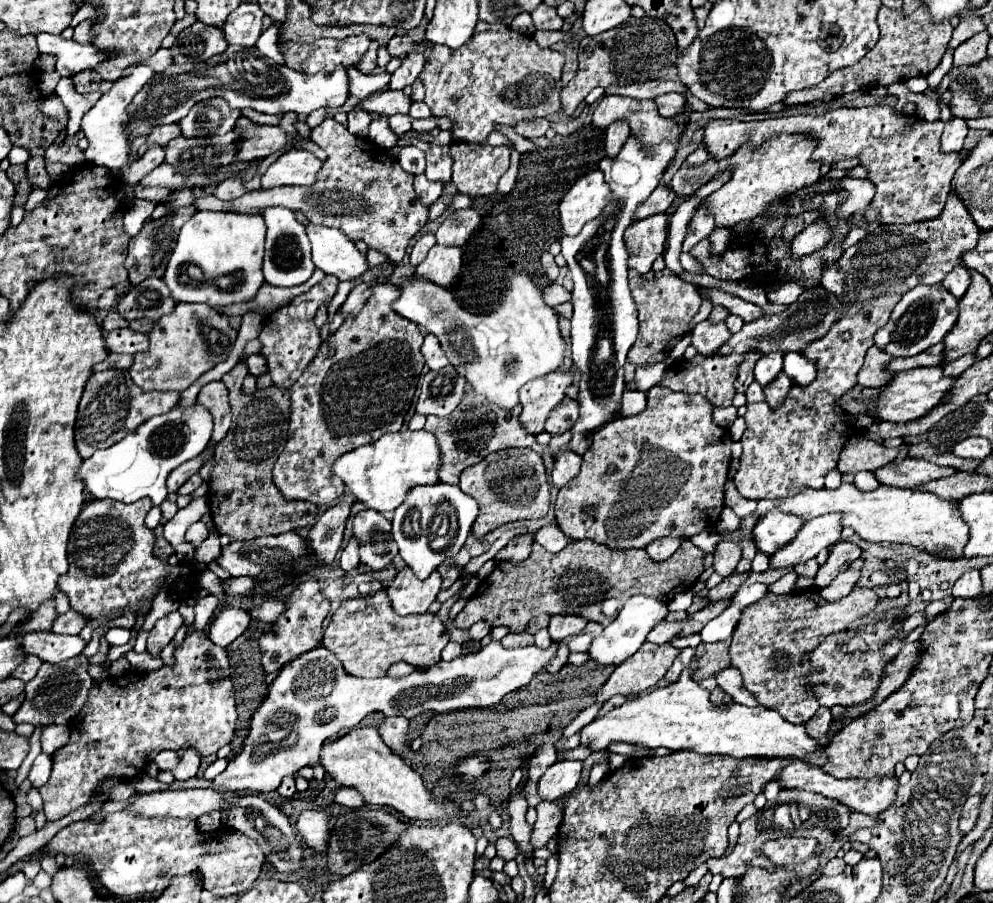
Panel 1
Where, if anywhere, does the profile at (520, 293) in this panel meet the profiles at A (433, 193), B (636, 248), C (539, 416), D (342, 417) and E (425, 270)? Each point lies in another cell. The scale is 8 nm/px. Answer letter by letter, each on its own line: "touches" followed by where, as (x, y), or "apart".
A: apart
B: apart
C: touches (532, 379)
D: touches (402, 315)
E: touches (430, 282)

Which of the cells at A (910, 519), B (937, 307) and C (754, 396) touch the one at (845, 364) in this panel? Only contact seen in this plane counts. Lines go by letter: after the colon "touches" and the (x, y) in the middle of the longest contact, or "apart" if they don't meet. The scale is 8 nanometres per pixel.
A: touches (790, 492)
B: touches (899, 301)
C: touches (756, 402)

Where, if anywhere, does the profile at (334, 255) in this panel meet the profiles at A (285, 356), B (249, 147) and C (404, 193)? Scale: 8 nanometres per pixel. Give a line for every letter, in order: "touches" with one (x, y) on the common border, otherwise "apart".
A: touches (334, 275)
B: apart
C: touches (335, 228)

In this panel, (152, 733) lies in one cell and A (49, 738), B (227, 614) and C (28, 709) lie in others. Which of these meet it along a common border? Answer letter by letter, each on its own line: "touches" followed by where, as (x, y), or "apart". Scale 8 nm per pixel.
A: touches (66, 742)
B: touches (212, 641)
C: touches (84, 704)

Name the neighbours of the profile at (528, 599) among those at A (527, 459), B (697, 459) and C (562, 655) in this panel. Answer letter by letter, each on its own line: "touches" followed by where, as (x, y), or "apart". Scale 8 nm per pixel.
A: apart
B: touches (606, 545)
C: apart

